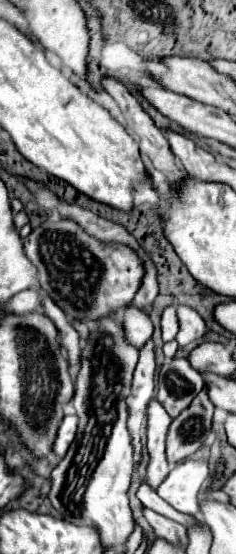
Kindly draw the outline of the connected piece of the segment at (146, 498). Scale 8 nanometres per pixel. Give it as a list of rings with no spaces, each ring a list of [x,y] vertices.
[[[144,482],[144,484],[140,486],[140,490],[138,490],[138,498],[140,498],[140,502],[142,502],[146,508],[156,510],[158,514],[162,514],[162,516],[166,516],[166,518],[170,518],[170,520],[174,520],[174,522],[186,526],[186,528],[192,528],[192,526],[198,526],[198,524],[200,524],[198,518],[186,516],[186,514],[174,510],[174,508],[172,508],[168,502],[164,502],[146,482]]]

